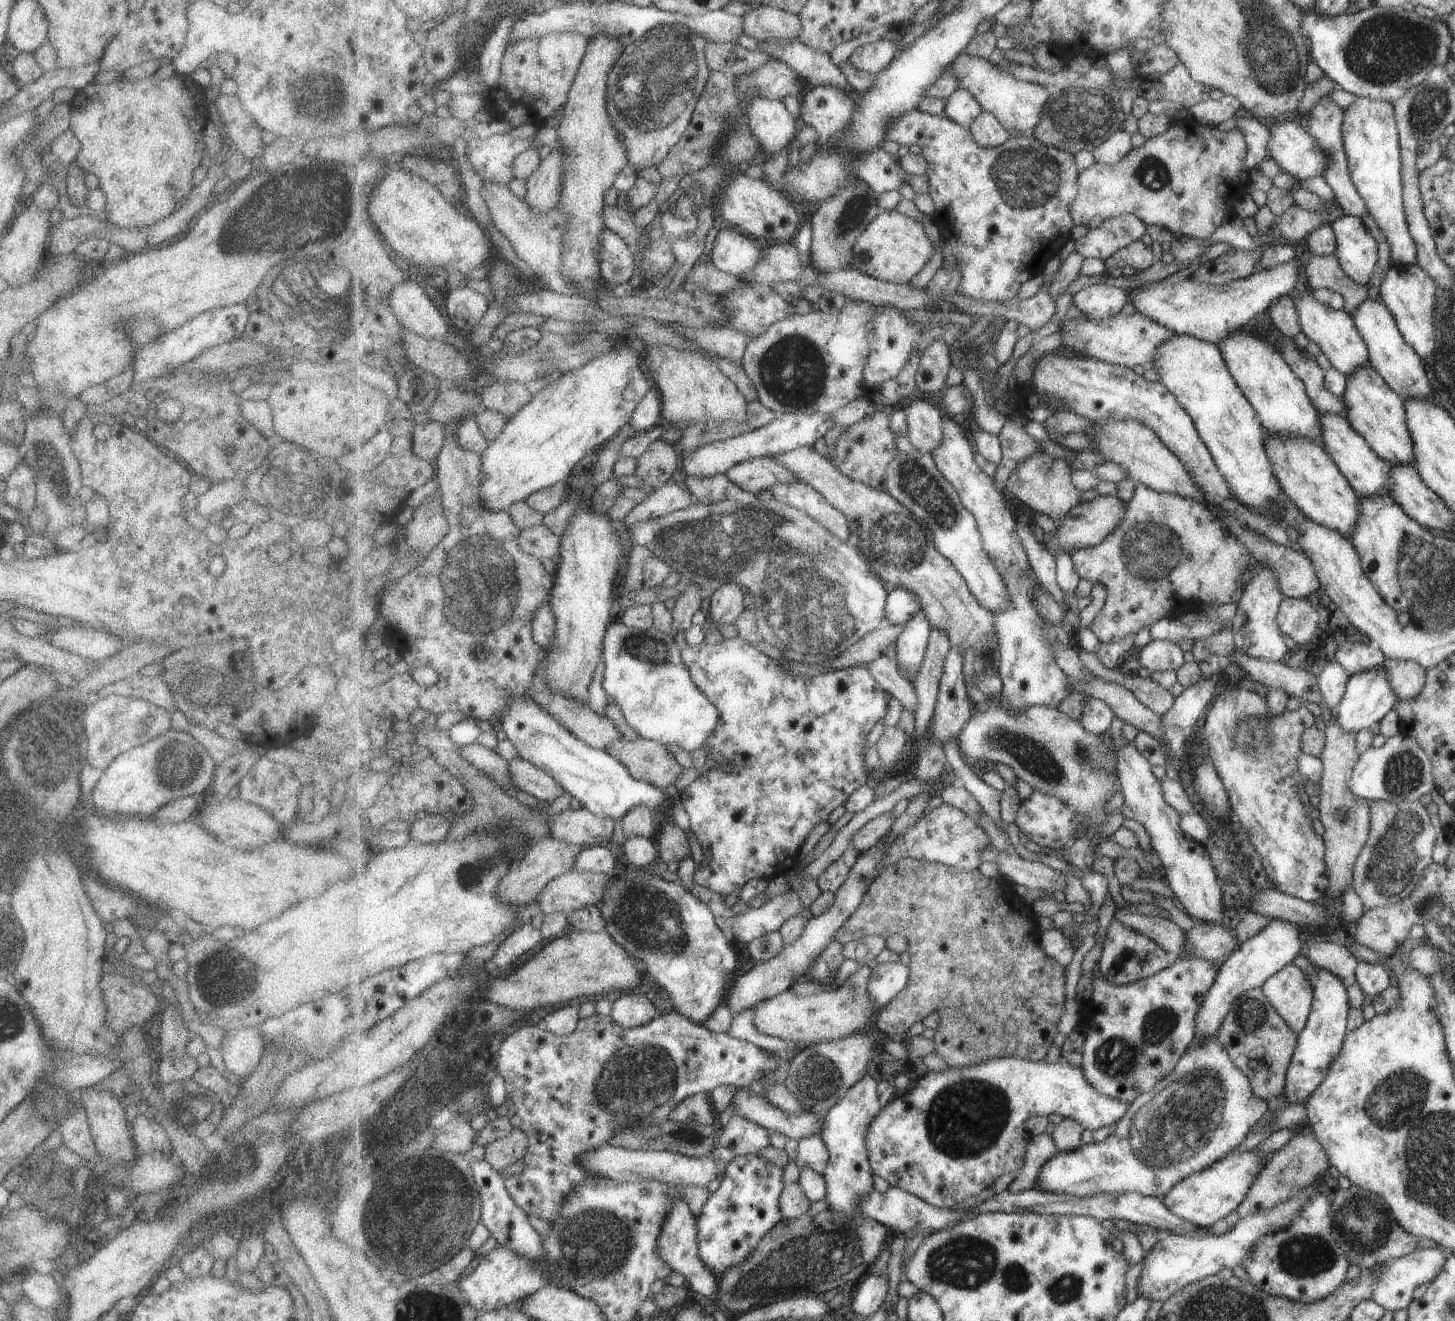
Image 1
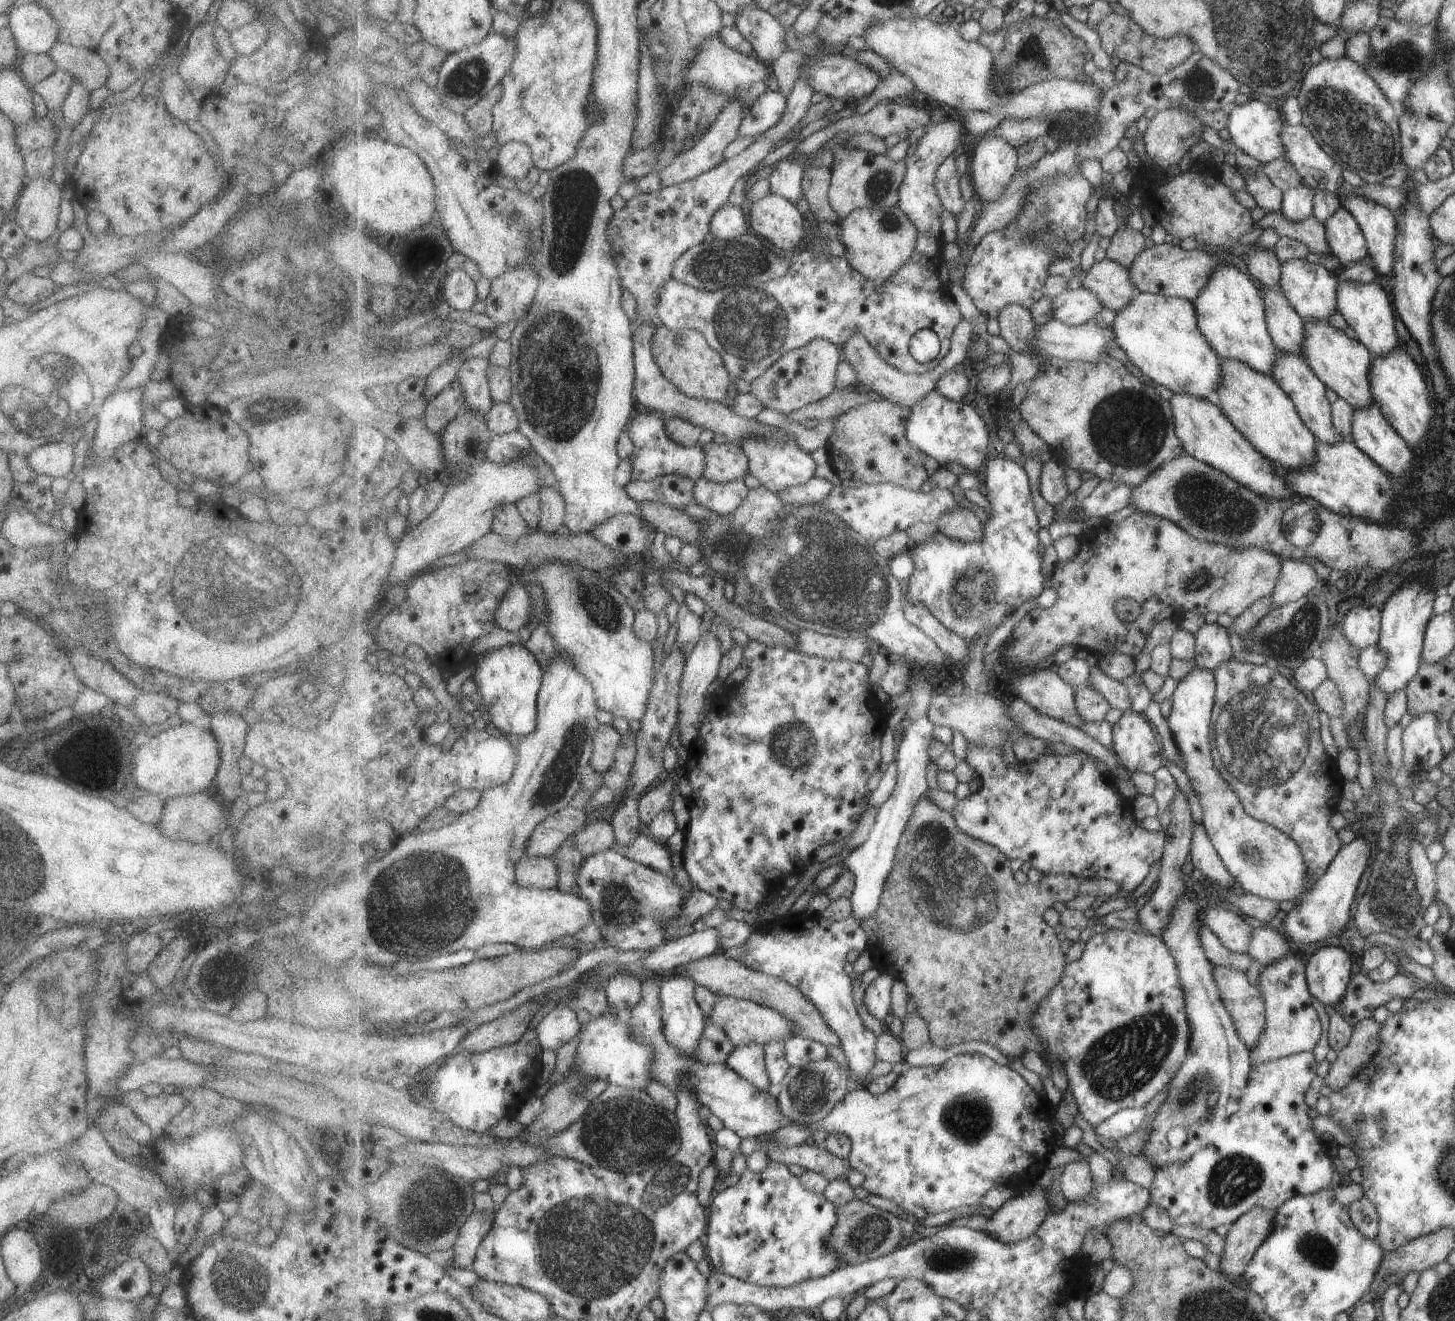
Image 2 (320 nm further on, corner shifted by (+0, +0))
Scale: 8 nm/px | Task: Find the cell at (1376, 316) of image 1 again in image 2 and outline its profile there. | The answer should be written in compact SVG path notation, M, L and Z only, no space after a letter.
M1338 279L1337 309L1344 316L1348 326L1357 334L1358 340L1369 348L1372 356L1388 355L1392 348L1398 346L1396 336L1396 322L1394 322L1394 310L1390 308L1390 298L1386 292L1378 286L1378 281L1363 283L1356 281L1342 281Z

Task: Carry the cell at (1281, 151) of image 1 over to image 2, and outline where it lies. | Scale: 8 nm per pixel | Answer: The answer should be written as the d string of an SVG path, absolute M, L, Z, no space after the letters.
M1251 100L1242 105L1232 105L1228 110L1228 125L1224 132L1238 150L1252 158L1258 159L1263 165L1275 158L1284 157L1284 145L1280 135L1282 116L1267 103L1259 100Z

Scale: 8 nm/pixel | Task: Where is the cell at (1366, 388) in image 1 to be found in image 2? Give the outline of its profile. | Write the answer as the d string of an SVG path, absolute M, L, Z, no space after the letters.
M1306 319L1303 329L1306 337L1301 346L1302 355L1325 385L1351 404L1354 409L1375 404L1370 384L1374 358L1369 348L1366 348L1361 341L1349 338L1342 329L1330 325L1328 319Z

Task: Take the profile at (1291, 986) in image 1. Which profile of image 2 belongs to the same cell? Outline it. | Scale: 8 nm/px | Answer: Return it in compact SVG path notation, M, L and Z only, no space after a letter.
M1292 953L1262 966L1258 981L1265 998L1265 1030L1257 1046L1249 1049L1252 1066L1304 1051L1312 1051L1320 1038L1320 1018L1312 1006L1305 964Z

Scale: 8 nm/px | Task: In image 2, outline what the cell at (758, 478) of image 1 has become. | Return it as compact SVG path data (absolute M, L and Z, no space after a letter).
M716 442L704 446L707 454L705 477L714 482L727 483L744 479L751 472L751 460L742 444Z

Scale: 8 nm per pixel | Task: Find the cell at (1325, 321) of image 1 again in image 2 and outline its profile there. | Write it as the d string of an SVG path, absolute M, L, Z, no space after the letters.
M1306 259L1287 260L1281 264L1279 286L1294 307L1294 310L1304 319L1328 319L1337 308L1338 276L1336 272L1327 270L1321 264L1309 263Z

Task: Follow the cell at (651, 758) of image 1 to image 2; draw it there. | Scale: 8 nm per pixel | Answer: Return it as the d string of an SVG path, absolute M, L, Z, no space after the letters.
M612 724L600 726L597 732L592 761L596 771L605 775L612 768L622 739L622 732L616 726Z

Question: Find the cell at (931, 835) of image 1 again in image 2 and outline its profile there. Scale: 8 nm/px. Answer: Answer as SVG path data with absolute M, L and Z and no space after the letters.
M972 743L967 749L966 760L982 776L984 786L982 790L972 793L958 803L953 813L960 828L977 839L1001 848L1011 859L1021 858L1024 863L1019 869L1025 874L1033 866L1042 872L1043 876L1074 875L1082 881L1091 878L1110 878L1121 885L1123 894L1127 894L1144 884L1144 880L1152 872L1152 866L1164 855L1168 840L1166 828L1160 828L1158 834L1152 834L1152 831L1138 820L1136 846L1135 807L1129 800L1124 804L1114 780L1105 777L1098 760L1084 751L1077 755L1052 753L1037 761L1023 763L1017 759L1006 764L1002 747Z

